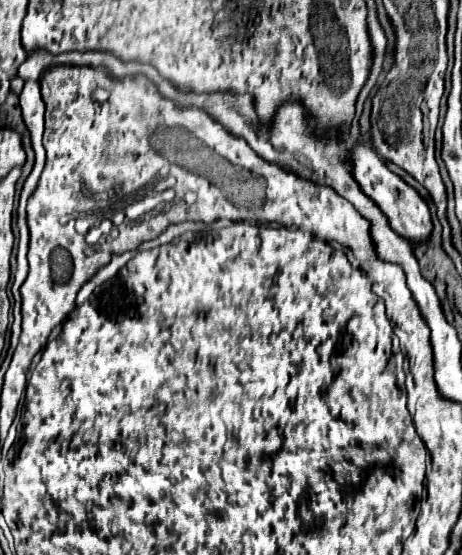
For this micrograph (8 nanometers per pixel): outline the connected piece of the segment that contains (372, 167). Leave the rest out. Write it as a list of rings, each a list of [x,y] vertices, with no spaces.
[[[360,144],[354,150],[354,178],[358,178],[366,196],[370,196],[378,204],[378,208],[386,214],[394,232],[398,232],[412,244],[426,242],[432,236],[432,220],[430,220],[430,208],[426,200],[412,186],[408,186],[400,176],[390,172],[380,160],[380,156],[366,144]]]

